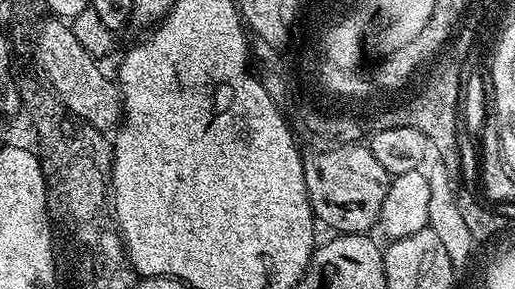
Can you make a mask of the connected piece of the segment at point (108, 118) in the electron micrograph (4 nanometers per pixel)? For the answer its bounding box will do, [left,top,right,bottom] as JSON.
[33,19,123,131]

